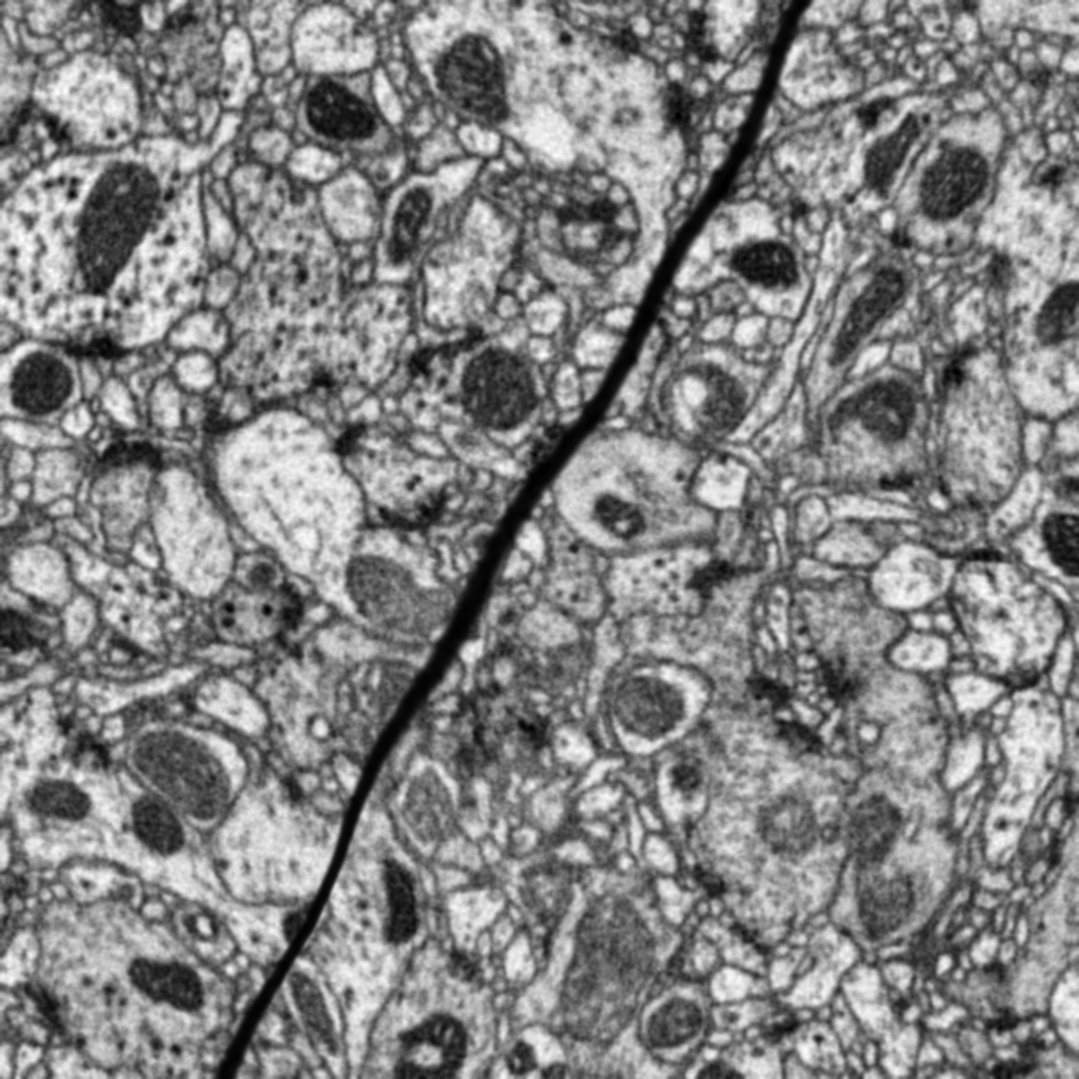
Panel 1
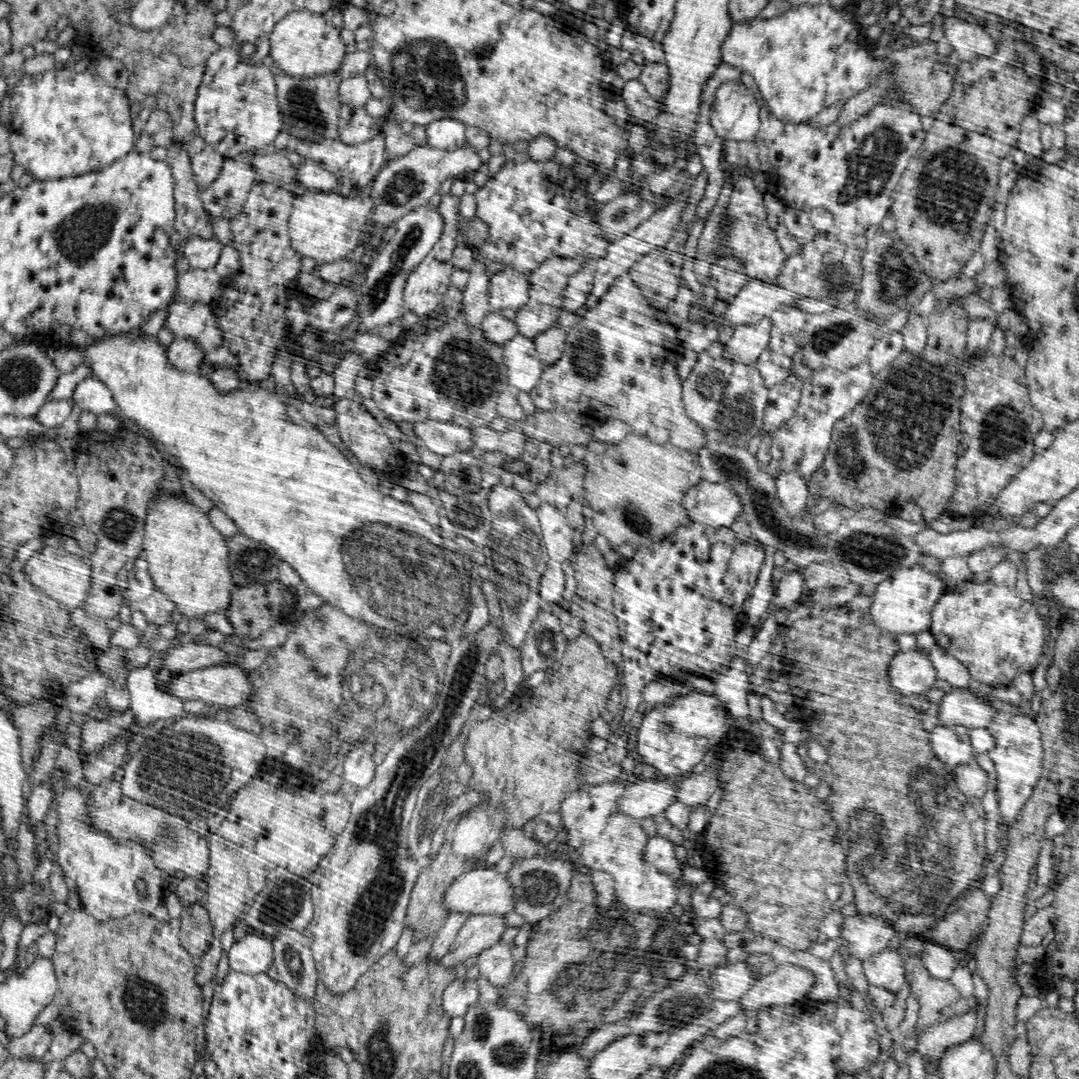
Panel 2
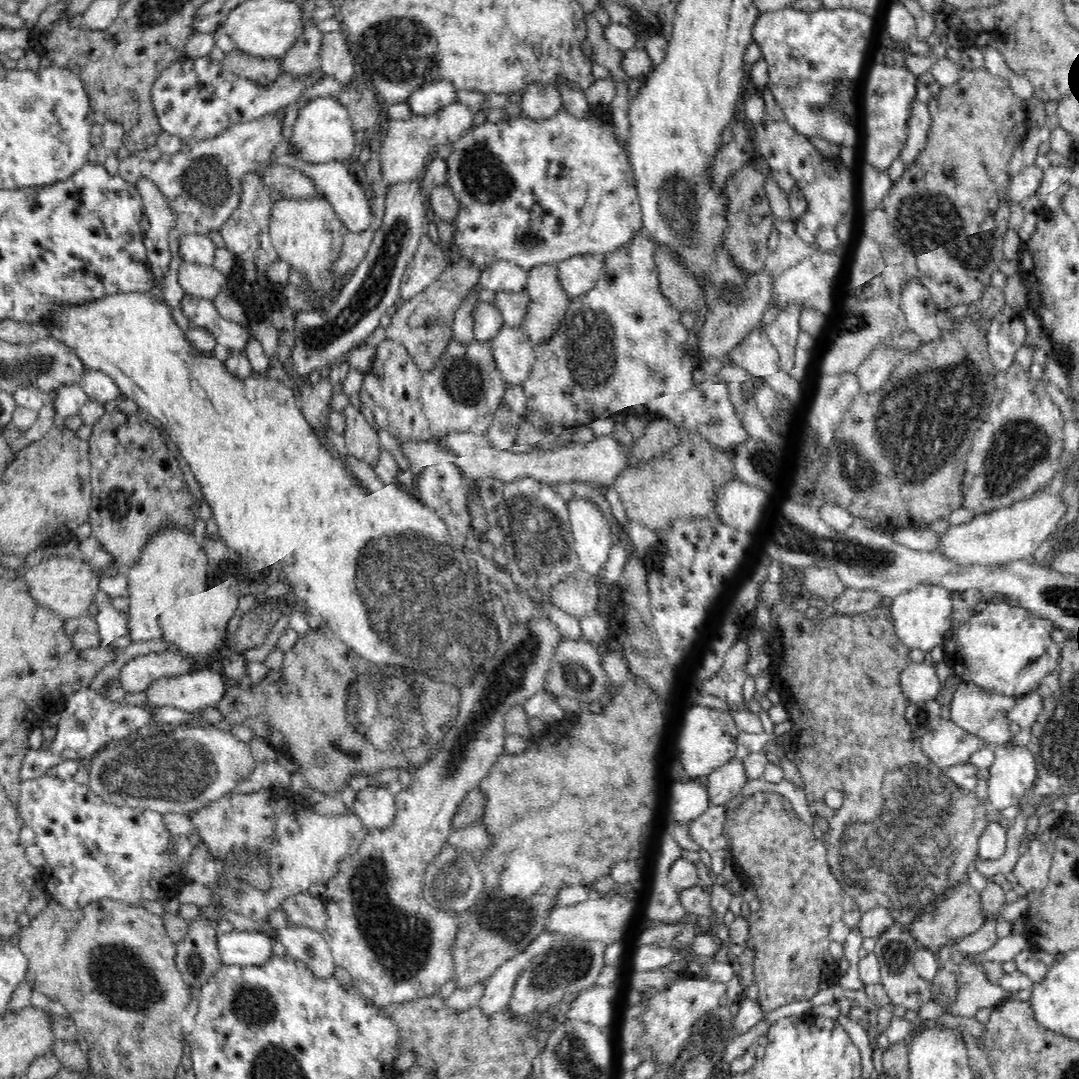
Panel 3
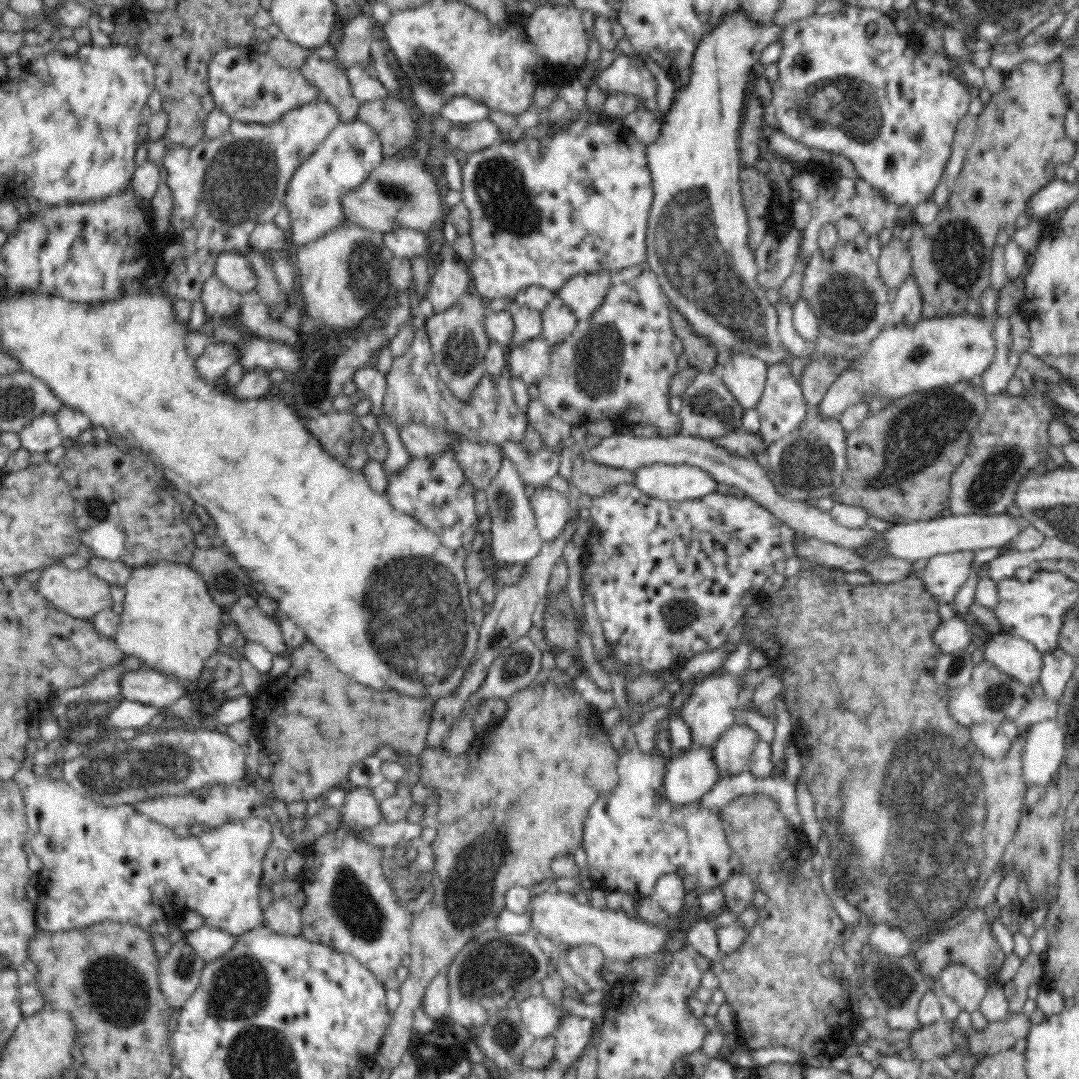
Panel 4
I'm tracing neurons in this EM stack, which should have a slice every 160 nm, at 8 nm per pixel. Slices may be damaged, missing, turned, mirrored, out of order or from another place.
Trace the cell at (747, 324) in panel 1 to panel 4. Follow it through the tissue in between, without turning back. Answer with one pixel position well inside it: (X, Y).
(745, 376)

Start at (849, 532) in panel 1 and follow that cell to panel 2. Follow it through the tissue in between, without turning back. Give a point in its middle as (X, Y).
(820, 576)

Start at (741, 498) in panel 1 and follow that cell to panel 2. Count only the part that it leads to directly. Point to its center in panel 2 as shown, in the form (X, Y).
(715, 504)

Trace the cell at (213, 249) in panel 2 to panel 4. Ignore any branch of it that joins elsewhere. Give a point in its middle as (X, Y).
(234, 270)

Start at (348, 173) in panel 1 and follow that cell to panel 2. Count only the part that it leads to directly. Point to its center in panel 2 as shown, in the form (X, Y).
(329, 227)

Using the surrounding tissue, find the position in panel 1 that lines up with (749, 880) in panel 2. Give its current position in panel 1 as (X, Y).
(742, 880)

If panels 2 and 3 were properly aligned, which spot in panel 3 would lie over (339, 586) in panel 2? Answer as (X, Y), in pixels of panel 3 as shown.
(340, 597)

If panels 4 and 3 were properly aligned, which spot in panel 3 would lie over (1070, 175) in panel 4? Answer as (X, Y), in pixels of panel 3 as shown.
(1043, 175)

